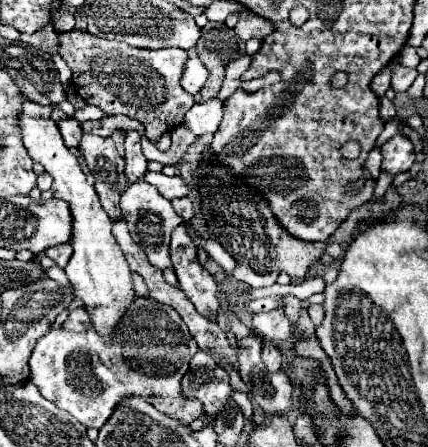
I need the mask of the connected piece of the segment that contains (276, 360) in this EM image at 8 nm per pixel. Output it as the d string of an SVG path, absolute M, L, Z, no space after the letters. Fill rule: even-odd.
M264 344L262 346L262 360L264 360L264 364L266 364L266 368L270 372L278 372L282 368L282 364L284 364L284 356L282 356L280 346Z

